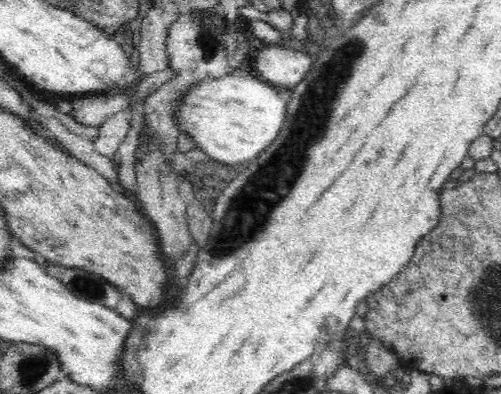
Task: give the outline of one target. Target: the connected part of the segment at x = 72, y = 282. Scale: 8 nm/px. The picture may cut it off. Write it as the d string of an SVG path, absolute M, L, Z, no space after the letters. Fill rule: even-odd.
M47 260L47 262L47 266L45 266L46 272L53 276L53 278L58 278L59 282L63 283L63 285L77 298L112 309L115 309L117 303L121 299L121 292L115 289L105 278L82 269L67 269L55 263L49 263L49 260Z

